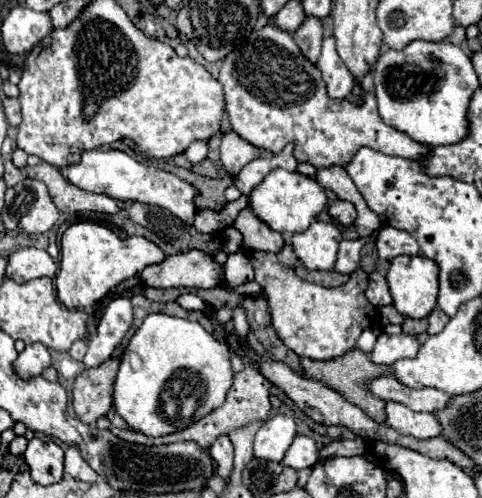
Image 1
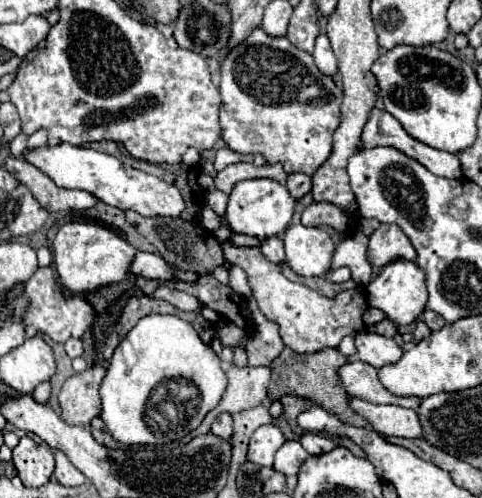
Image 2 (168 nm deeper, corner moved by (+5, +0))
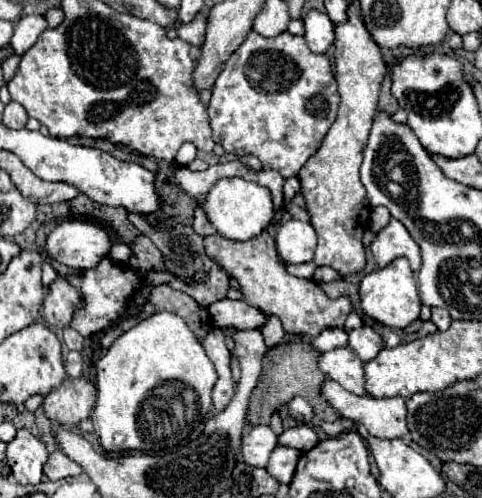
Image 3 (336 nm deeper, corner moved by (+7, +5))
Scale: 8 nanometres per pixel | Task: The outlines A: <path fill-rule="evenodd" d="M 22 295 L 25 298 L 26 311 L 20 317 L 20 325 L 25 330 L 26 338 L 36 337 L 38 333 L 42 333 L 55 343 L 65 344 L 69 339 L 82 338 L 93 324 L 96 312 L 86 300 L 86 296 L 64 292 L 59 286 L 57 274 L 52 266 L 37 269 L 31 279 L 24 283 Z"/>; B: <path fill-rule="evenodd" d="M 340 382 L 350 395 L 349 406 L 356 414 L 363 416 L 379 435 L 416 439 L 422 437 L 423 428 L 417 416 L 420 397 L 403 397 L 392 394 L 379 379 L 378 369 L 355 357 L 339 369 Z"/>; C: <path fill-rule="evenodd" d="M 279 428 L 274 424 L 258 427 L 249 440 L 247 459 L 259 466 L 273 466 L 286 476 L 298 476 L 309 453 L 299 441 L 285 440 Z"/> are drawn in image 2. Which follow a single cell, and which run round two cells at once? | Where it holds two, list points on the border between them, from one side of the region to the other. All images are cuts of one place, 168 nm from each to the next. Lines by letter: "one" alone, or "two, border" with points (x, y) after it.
A: one
B: two, border (350, 397), (357, 396), (369, 402), (396, 404), (416, 410)
C: two, border (286, 440), (274, 454), (273, 465)

